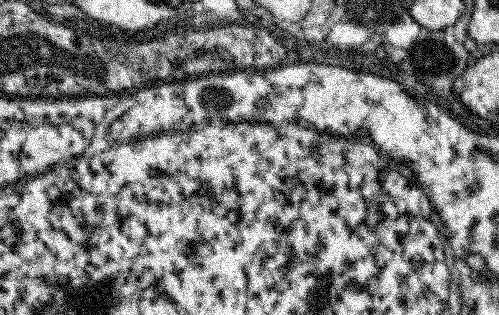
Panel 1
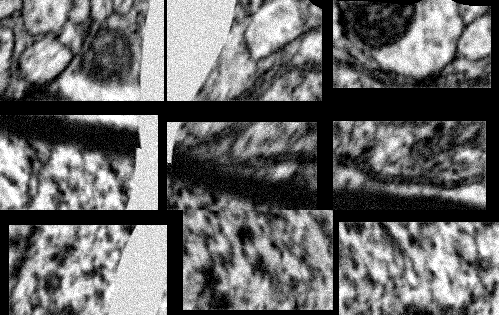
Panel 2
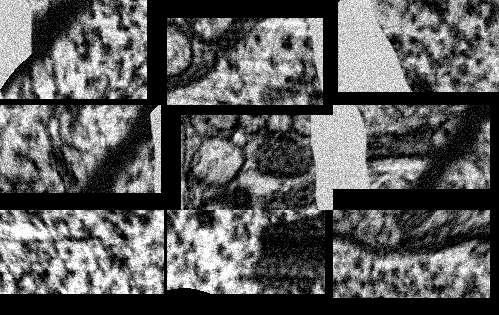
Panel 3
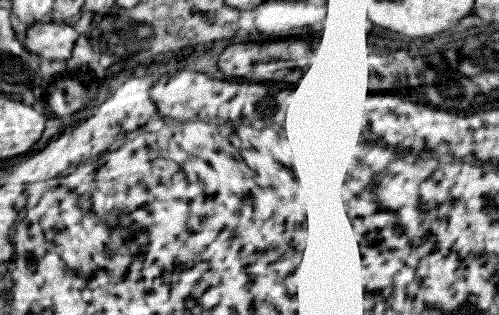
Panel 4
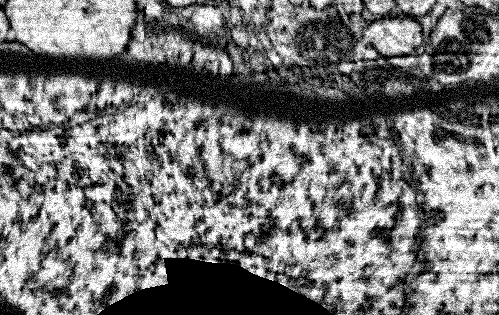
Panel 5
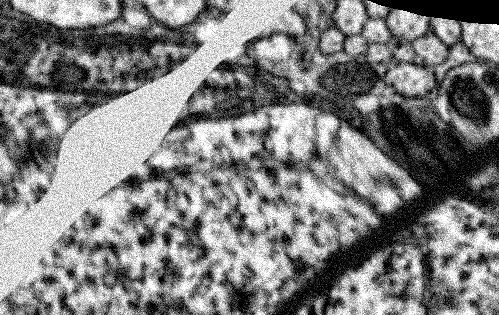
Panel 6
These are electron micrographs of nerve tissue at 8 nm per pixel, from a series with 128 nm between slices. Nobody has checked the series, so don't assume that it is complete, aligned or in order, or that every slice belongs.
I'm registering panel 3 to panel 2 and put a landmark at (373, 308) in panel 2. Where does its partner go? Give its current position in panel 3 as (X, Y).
(231, 226)

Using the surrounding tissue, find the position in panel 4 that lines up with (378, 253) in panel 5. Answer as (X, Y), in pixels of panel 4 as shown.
(38, 300)

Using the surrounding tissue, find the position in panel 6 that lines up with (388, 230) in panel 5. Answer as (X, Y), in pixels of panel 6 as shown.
(398, 290)

